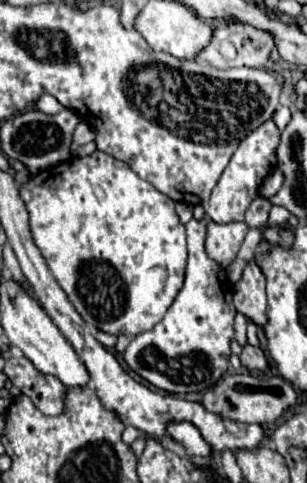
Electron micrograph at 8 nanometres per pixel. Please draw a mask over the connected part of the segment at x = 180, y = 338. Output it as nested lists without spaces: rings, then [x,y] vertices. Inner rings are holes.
[[[191,221],[185,225],[189,247],[185,283],[165,317],[151,331],[135,335],[123,353],[127,365],[137,375],[173,395],[205,393],[205,389],[213,389],[229,369],[231,341],[235,339],[237,309],[231,301],[233,285],[225,269],[207,255],[207,223],[209,221]]]

